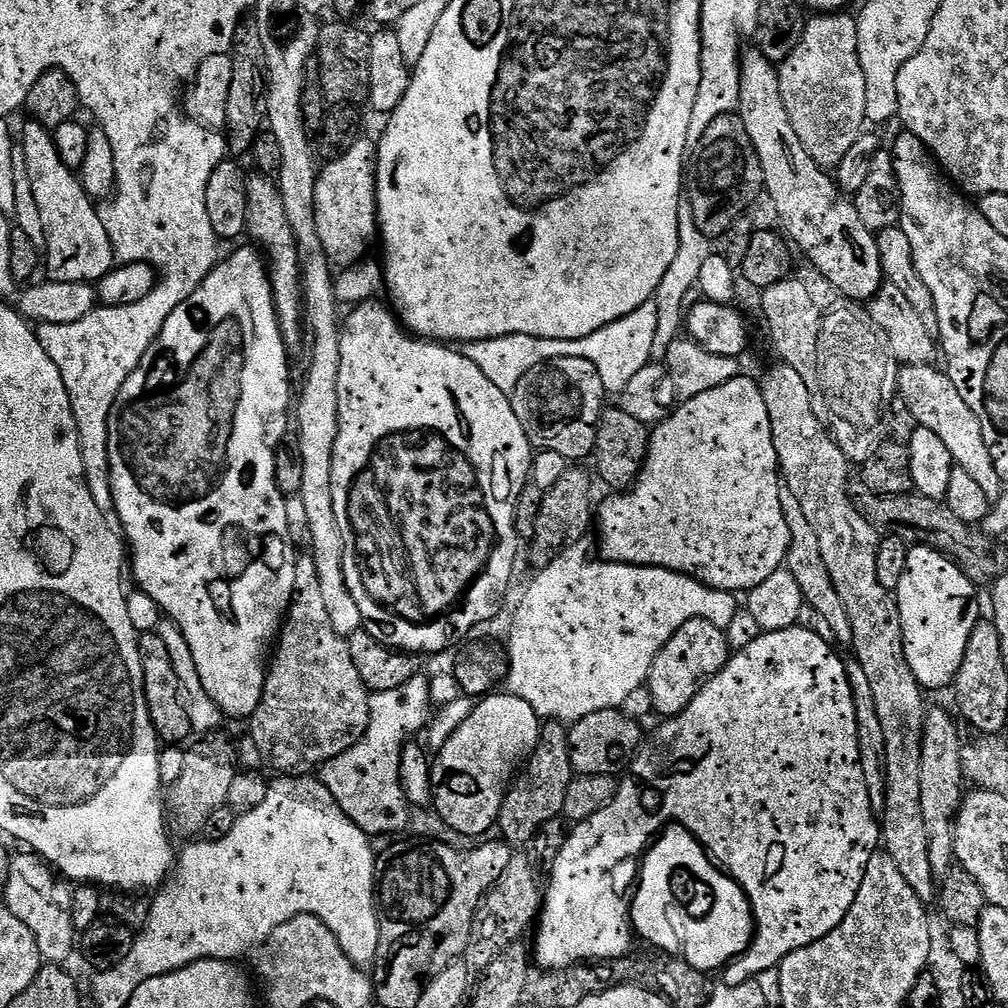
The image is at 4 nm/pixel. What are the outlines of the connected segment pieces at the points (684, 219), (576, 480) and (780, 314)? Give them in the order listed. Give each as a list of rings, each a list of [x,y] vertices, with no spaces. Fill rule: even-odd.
[[[682,196],[678,204],[678,224],[679,224],[679,246],[678,255],[674,258],[670,269],[667,271],[662,283],[656,291],[654,297],[658,306],[657,333],[654,334],[653,349],[651,356],[653,361],[662,362],[667,359],[670,345],[681,335],[686,318],[686,303],[688,294],[697,287],[698,276],[702,272],[703,263],[713,253],[711,239],[702,234],[694,220],[693,206],[687,196]]]
[[[569,466],[566,474],[554,482],[554,486],[544,493],[542,510],[538,510],[538,526],[534,526],[534,536],[530,541],[532,547],[533,569],[545,568],[558,554],[567,548],[579,545],[580,539],[588,532],[588,527],[594,524],[594,500],[592,504],[593,477],[583,472],[583,467]]]
[[[789,278],[778,282],[774,286],[763,289],[760,300],[760,308],[764,311],[764,320],[768,323],[768,334],[772,337],[772,344],[776,347],[776,352],[781,361],[790,366],[794,366],[794,370],[798,370],[799,376],[805,380],[806,386],[815,389],[820,383],[820,375],[818,374],[818,338],[822,327],[822,308],[816,305],[816,300],[812,297],[812,292],[797,278]]]

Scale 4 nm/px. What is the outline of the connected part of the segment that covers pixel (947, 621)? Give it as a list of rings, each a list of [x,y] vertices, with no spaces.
[[[912,546],[907,550],[900,581],[896,588],[894,586],[906,662],[910,662],[910,670],[921,689],[929,693],[939,688],[951,689],[966,654],[966,642],[970,642],[970,634],[981,615],[976,605],[978,588],[954,561],[942,553],[923,546]]]

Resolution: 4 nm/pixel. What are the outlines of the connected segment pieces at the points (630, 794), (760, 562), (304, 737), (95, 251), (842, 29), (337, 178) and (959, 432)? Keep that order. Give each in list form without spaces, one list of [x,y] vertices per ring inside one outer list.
[[[797,626],[777,632],[760,632],[749,642],[745,652],[740,652],[737,656],[736,653],[729,655],[728,665],[701,686],[694,702],[690,702],[690,706],[686,706],[682,714],[665,719],[661,723],[664,725],[649,740],[647,737],[643,741],[640,751],[636,753],[630,765],[633,776],[625,775],[619,781],[612,803],[590,819],[579,821],[569,831],[566,846],[562,846],[562,850],[550,865],[552,877],[549,878],[548,884],[546,880],[546,895],[542,900],[538,927],[535,929],[535,932],[537,931],[536,948],[534,944],[535,963],[539,967],[541,964],[541,969],[562,972],[575,969],[577,967],[575,964],[617,960],[633,951],[632,898],[638,883],[638,857],[669,821],[685,824],[690,830],[700,832],[700,836],[704,836],[704,841],[712,844],[712,848],[716,848],[716,855],[721,856],[735,871],[735,879],[752,904],[754,935],[751,944],[748,945],[748,951],[742,953],[735,961],[735,983],[755,980],[763,971],[779,968],[781,962],[790,954],[794,954],[794,950],[802,950],[826,938],[826,934],[830,934],[830,930],[837,928],[842,918],[850,914],[850,906],[854,906],[854,898],[858,898],[858,886],[862,886],[866,866],[882,844],[882,828],[878,823],[877,813],[870,804],[865,775],[862,774],[862,765],[859,761],[858,720],[855,718],[855,712],[854,694],[844,669],[844,660],[836,657],[835,650],[818,633],[811,632],[808,628]]]
[[[738,374],[730,382],[718,386],[712,392],[703,392],[694,398],[683,401],[658,425],[651,429],[648,437],[648,456],[644,459],[644,469],[636,483],[627,490],[617,491],[616,496],[608,496],[598,504],[598,528],[600,524],[599,555],[610,564],[633,564],[643,568],[665,568],[671,572],[680,572],[684,576],[692,576],[711,588],[733,594],[752,592],[770,574],[781,571],[785,567],[790,546],[790,526],[786,526],[786,500],[782,495],[782,477],[778,454],[774,450],[774,438],[770,430],[770,414],[766,414],[766,398],[762,398],[762,390],[755,379]]]
[[[311,554],[296,557],[292,605],[288,607],[274,655],[266,668],[262,702],[258,702],[258,710],[254,710],[250,724],[250,739],[254,746],[258,746],[261,757],[267,763],[269,760],[280,774],[308,774],[311,768],[319,769],[328,760],[338,758],[338,754],[346,754],[346,750],[360,741],[370,726],[369,690],[358,675],[354,658],[350,658],[347,639],[330,626],[318,583],[318,566]]]
[[[28,122],[24,128],[22,145],[26,156],[26,171],[30,173],[30,187],[34,190],[34,202],[42,213],[46,272],[58,282],[98,282],[114,267],[112,243],[102,226],[97,205],[86,194],[80,177],[58,158],[56,137],[38,123]]]
[[[848,14],[813,15],[805,23],[794,54],[778,68],[782,102],[786,102],[794,134],[802,138],[806,154],[825,170],[835,169],[842,162],[866,128],[866,74],[862,74],[858,58],[857,17],[844,15]]]
[[[361,138],[343,152],[336,160],[329,160],[319,169],[314,190],[314,210],[318,222],[318,238],[322,238],[322,246],[330,258],[356,252],[360,244],[377,243],[378,221],[376,218],[376,150],[377,145],[367,138]]]
[[[906,364],[899,369],[898,372],[898,396],[902,401],[903,407],[906,409],[909,417],[919,427],[926,430],[934,430],[934,434],[938,434],[938,438],[942,438],[942,442],[946,445],[946,450],[950,450],[952,455],[952,463],[957,468],[966,470],[966,474],[970,474],[970,478],[974,478],[974,482],[978,482],[978,486],[982,486],[982,494],[986,494],[986,498],[990,502],[1000,496],[1002,491],[1002,481],[998,478],[998,470],[994,470],[994,462],[990,458],[990,450],[986,450],[986,438],[982,438],[982,426],[978,422],[978,418],[974,414],[974,410],[967,402],[964,401],[964,392],[959,388],[950,377],[944,372],[939,372],[939,367],[931,364]]]

